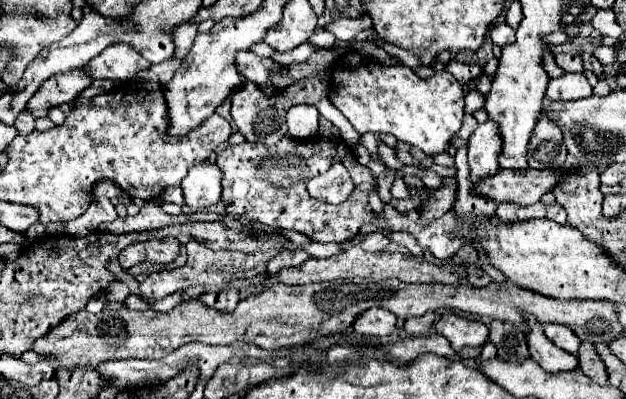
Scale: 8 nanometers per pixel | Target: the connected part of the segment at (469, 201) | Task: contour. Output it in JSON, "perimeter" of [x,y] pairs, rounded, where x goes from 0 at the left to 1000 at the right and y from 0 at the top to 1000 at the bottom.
{"perimeter":[[[744,366],[732,376],[728,386],[728,421],[732,421],[732,496],[725,506],[725,526],[732,541],[748,541],[748,546],[767,546],[780,536],[792,536],[792,506],[757,486],[757,461],[751,456],[751,421],[744,406]]]}

